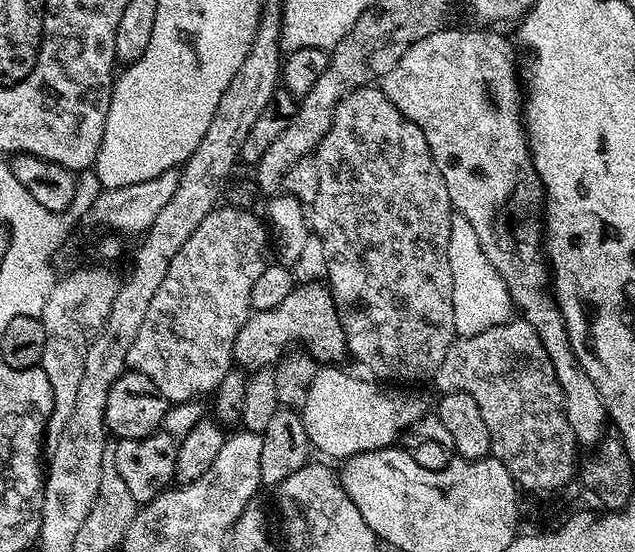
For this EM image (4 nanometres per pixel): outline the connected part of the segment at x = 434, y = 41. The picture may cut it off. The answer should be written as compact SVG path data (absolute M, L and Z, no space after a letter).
M443 28L429 31L427 36L414 42L406 54L402 54L398 66L384 76L382 91L407 120L422 130L430 146L434 166L438 166L438 174L442 174L442 182L446 182L446 194L450 194L455 215L466 218L466 222L474 226L474 234L478 234L478 242L486 258L496 267L496 273L508 287L513 309L527 324L534 326L538 338L542 338L542 346L546 346L546 354L550 354L558 386L562 386L570 430L581 449L591 450L606 435L604 399L602 394L598 394L598 386L590 382L590 374L582 370L582 362L578 362L570 346L560 307L556 305L553 293L546 290L550 284L550 265L542 243L541 221L524 220L532 208L531 200L541 199L542 189L536 167L532 165L532 152L528 149L522 111L522 76L516 73L516 52L511 42L496 32L459 32L456 28Z

